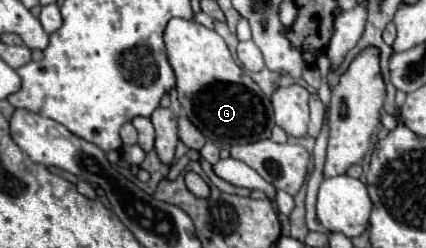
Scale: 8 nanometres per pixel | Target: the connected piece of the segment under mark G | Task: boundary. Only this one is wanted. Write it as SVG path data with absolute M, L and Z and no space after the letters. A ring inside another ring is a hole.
M169 19L165 33L165 51L175 77L179 79L179 103L187 119L219 147L255 143L271 137L273 107L259 85L233 61L223 37L193 19Z

